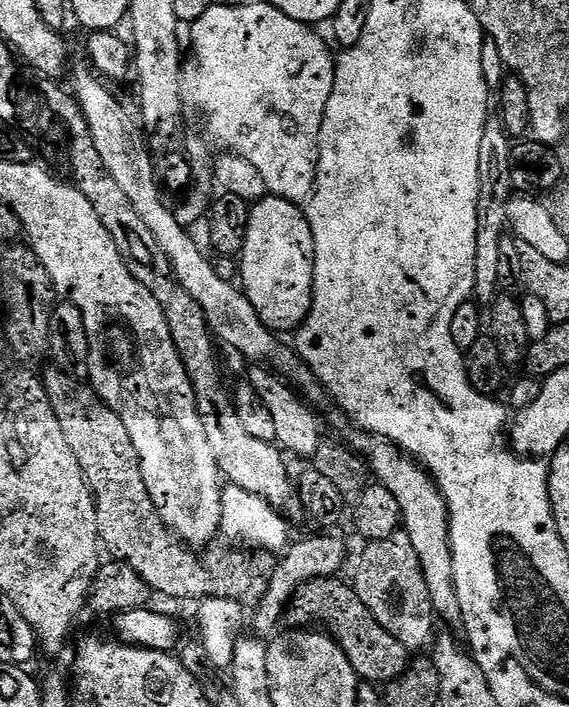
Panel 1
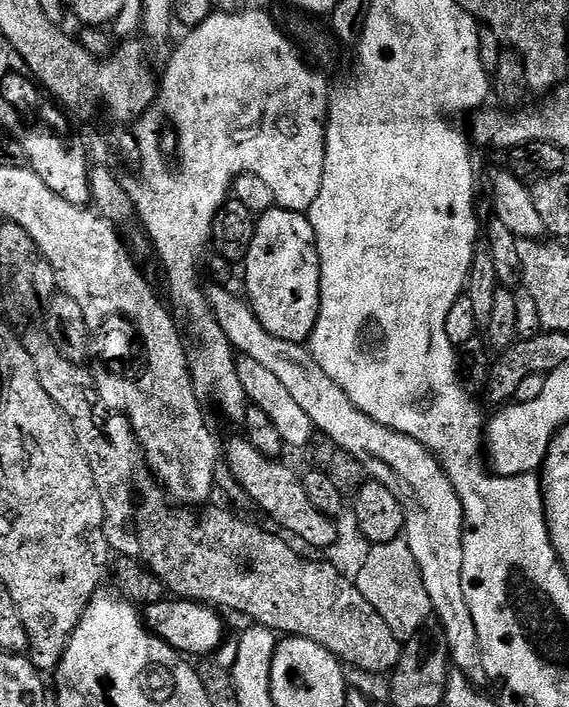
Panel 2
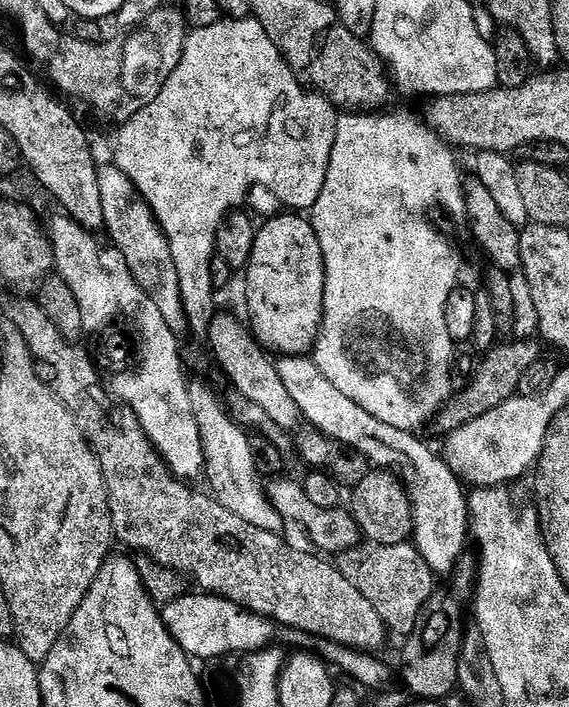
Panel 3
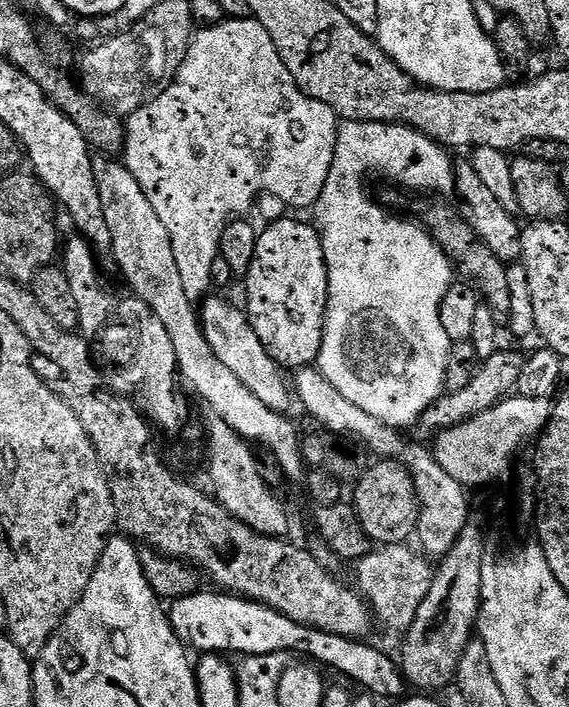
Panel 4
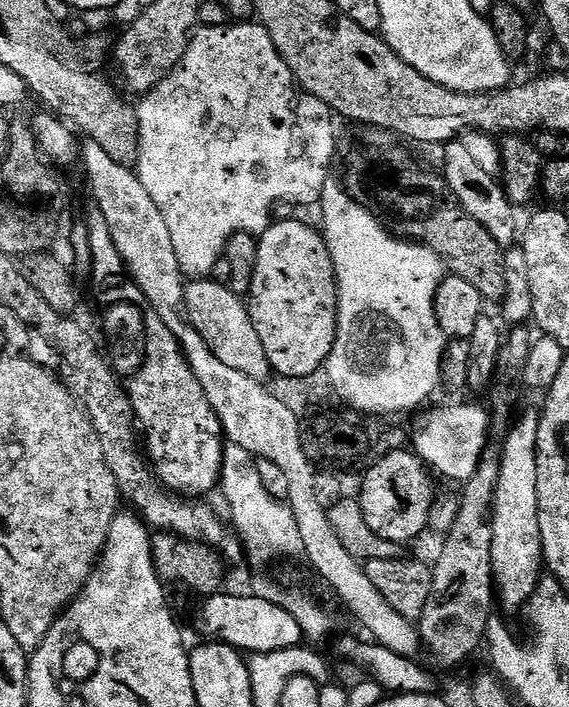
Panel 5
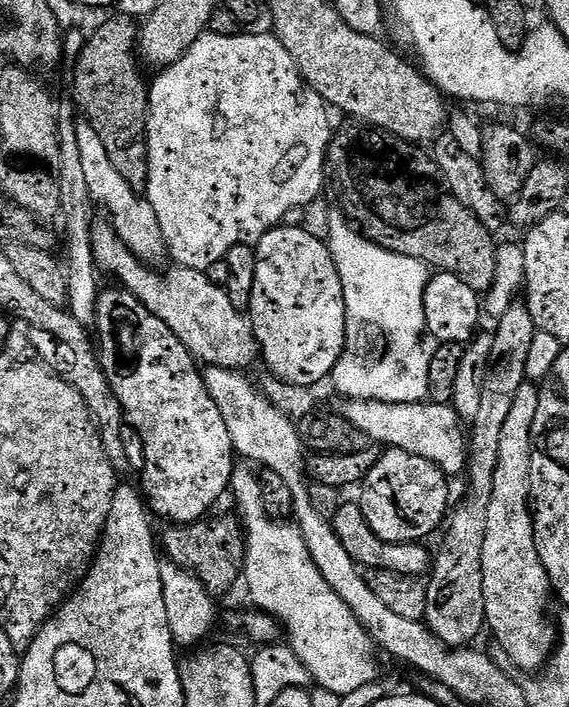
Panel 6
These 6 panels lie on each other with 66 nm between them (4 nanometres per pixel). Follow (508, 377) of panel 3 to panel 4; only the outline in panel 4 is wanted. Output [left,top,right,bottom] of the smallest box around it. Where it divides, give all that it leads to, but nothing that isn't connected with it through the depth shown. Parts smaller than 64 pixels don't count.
[408,349,525,443]

